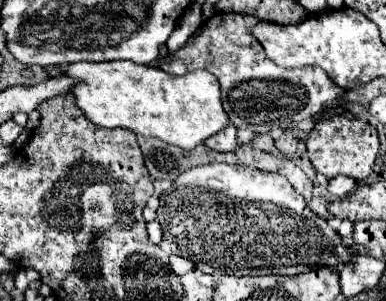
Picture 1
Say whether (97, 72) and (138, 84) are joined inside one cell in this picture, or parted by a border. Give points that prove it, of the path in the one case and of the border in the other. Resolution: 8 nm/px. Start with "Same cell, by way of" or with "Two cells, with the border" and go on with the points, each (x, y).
Same cell, by way of (119, 78)

